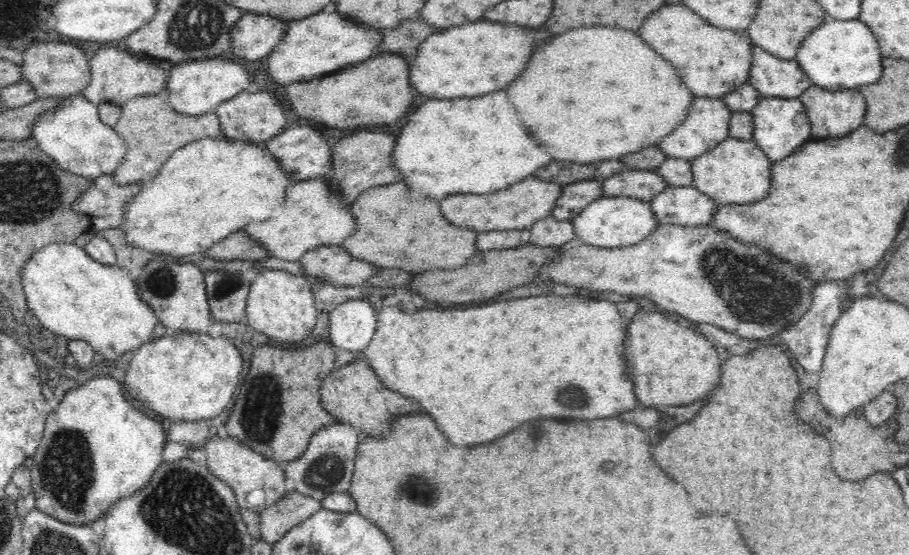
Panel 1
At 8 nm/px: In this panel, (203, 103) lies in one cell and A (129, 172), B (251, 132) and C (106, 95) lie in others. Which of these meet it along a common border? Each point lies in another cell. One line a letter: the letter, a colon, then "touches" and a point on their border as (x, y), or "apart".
A: touches (182, 113)
B: touches (230, 97)
C: touches (164, 80)

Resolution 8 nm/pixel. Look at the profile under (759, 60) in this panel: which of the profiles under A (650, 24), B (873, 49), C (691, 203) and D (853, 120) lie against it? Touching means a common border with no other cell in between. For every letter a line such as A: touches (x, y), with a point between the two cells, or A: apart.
A: touches (750, 62)
B: touches (802, 71)
C: apart
D: touches (804, 89)

